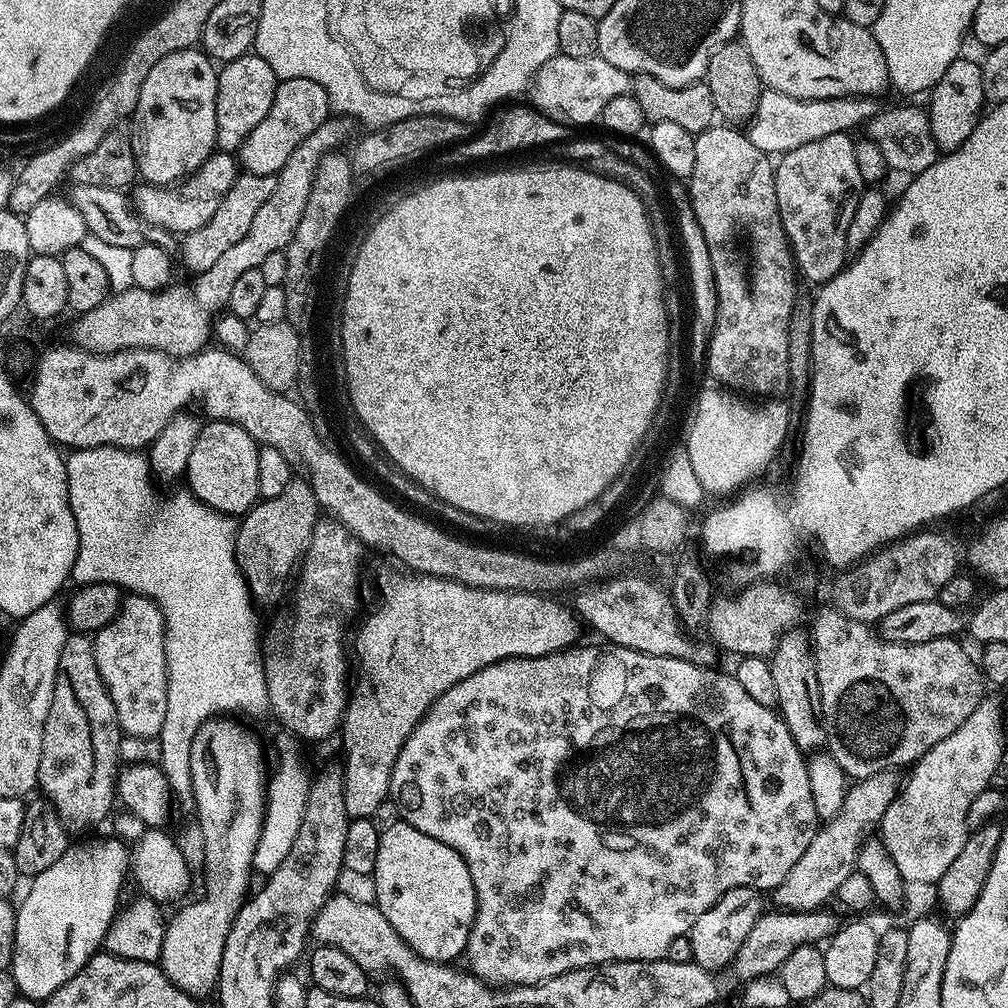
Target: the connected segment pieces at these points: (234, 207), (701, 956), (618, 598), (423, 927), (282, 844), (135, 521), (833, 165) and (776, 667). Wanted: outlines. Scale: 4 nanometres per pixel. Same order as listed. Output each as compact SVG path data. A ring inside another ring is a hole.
M244 172L236 179L234 186L230 186L230 194L222 198L218 214L214 214L214 218L210 218L206 226L187 233L179 241L178 252L184 255L184 262L193 271L192 273L199 274L210 270L210 266L214 266L214 262L218 262L218 258L222 258L222 254L230 250L230 246L242 242L246 230L250 230L250 225L254 223L254 214L258 214L259 208L264 205L266 198L270 198L270 194L274 194L275 189L276 176L255 176Z
M735 888L722 894L722 898L718 898L718 902L714 902L714 906L710 906L710 910L706 910L698 922L694 922L690 939L692 958L698 966L717 973L731 964L738 950L742 950L742 944L746 942L750 930L754 930L754 922L765 915L766 907L764 908L764 900L760 896L763 895L759 888Z
M600 578L595 582L583 585L576 594L574 608L581 621L587 627L589 624L594 631L601 632L608 639L605 641L609 645L620 644L623 648L638 650L642 654L658 654L659 656L669 656L670 658L682 658L703 668L711 668L717 663L715 660L716 655L718 655L718 649L715 643L707 642L708 644L703 644L700 640L694 641L694 638L680 624L679 616L667 591L645 584L641 580Z
M403 818L397 819L397 824L392 824L387 829L381 831L380 841L378 842L378 862L376 863L376 871L374 873L374 881L376 880L376 897L374 903L376 907L382 910L382 914L386 914L386 922L390 922L390 926L394 926L394 930L398 930L400 935L411 948L422 958L427 960L438 960L441 962L456 962L456 960L465 955L468 939L472 930L472 923L476 918L476 891L474 890L474 882L470 878L470 870L466 866L466 862L458 854L458 850L454 850L450 846L446 846L446 842L438 842L438 838L430 838L430 834L422 834L422 830L414 830L414 826L410 826Z
M280 730L275 740L276 752L282 761L273 767L269 775L267 798L264 807L264 825L256 853L252 859L253 869L263 874L271 874L282 866L282 858L290 854L290 846L294 846L294 838L298 838L298 826L302 826L302 814L306 810L306 798L311 785L311 773L298 752L302 747L299 737L287 730Z
M114 446L78 448L67 453L64 465L70 510L78 526L78 554L71 579L80 586L116 584L129 593L148 596L160 607L164 620L176 620L176 632L180 632L180 676L184 676L184 684L192 684L192 728L223 717L223 712L241 712L244 716L267 713L264 660L262 648L256 645L257 609L236 561L237 521L201 504L191 492L181 490L161 506L160 516L152 516L144 524L154 477L147 455L140 450Z
M839 132L830 134L830 138L818 138L818 142L806 142L806 146L798 146L798 150L783 153L775 165L774 186L788 247L792 249L792 259L799 275L803 279L805 276L815 286L822 286L827 280L836 277L846 267L850 256L846 234L850 231L854 210L858 210L858 198L866 187L858 158L854 158L855 149L856 140L847 132Z
M789 635L770 657L776 691L775 707L786 730L790 730L790 738L794 738L801 752L812 754L827 745L828 732L822 718L822 694L818 690L818 670L812 653L812 641L807 635L796 635Z

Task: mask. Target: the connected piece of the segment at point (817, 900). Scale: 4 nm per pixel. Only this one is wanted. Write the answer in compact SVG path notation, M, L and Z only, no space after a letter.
M895 771L879 772L865 780L857 780L847 789L845 801L832 820L817 827L810 846L794 862L790 874L783 884L774 889L775 907L786 912L814 912L825 907L827 900L835 897L838 886L856 871L858 854L865 840L873 835L874 829L886 814L890 802L894 802L902 783Z

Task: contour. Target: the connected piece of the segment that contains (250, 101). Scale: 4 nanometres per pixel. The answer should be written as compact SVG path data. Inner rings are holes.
M249 54L239 56L223 65L216 77L218 94L216 95L216 113L218 114L218 134L216 146L221 152L235 153L242 146L242 142L266 118L270 106L274 106L274 94L278 78L274 70L270 70L270 62L261 56Z

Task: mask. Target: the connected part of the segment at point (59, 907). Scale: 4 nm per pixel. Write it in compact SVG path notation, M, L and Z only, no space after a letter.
M109 837L69 845L54 865L31 879L24 900L16 908L15 946L12 948L10 965L10 975L21 995L43 1002L56 989L64 986L101 949L118 912L122 882L125 876L127 879L130 870L127 845L117 837Z

